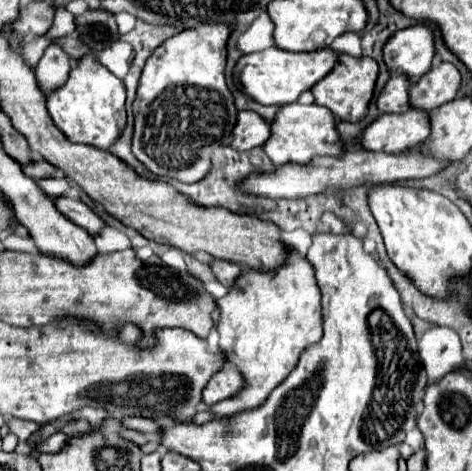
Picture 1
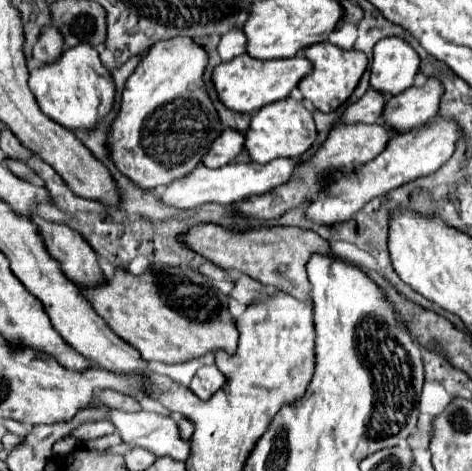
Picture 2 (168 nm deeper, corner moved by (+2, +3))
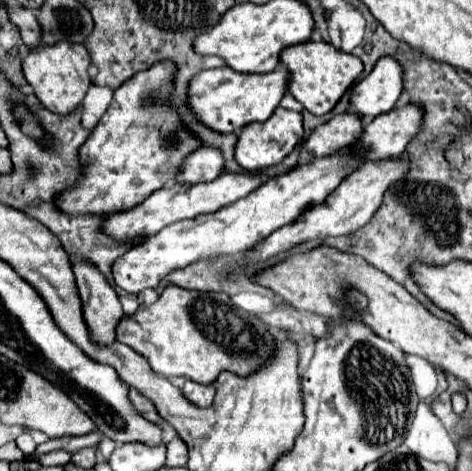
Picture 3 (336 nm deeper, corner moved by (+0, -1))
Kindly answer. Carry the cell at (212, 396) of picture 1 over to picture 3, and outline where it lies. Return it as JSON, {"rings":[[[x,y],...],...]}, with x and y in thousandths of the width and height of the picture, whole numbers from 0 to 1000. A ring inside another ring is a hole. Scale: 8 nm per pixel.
{"rings":[[[396,809],[383,830],[388,830],[392,847],[405,851],[413,864],[443,864],[451,856],[451,843],[456,843],[451,817],[417,817],[409,809]]]}

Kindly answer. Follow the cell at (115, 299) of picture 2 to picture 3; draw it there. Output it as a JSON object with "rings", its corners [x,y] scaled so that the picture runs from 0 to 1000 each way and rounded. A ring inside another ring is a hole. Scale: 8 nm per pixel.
{"rings":[[[358,605],[320,652],[294,652],[273,677],[261,677],[248,694],[248,720],[286,741],[307,762],[316,762],[316,775],[328,792],[350,800],[383,796],[426,817],[451,817],[468,788],[489,788],[506,800],[528,800],[544,783],[553,783],[583,754],[587,741],[587,715],[578,711],[578,703],[544,669],[498,656],[498,648],[477,622],[434,622],[430,656],[430,626],[422,618],[396,618],[371,605]]]}

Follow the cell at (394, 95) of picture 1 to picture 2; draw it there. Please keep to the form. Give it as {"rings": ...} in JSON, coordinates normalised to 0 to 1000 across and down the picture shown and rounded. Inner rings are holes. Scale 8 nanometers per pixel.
{"rings":[[[782,189],[756,219],[739,223],[735,236],[727,240],[722,257],[727,261],[803,261],[807,240],[811,240],[811,219],[816,210],[794,197],[794,189]]]}

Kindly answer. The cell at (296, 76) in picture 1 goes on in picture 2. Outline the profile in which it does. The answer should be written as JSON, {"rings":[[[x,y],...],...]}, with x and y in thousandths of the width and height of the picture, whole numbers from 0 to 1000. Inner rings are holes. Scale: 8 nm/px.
{"rings":[[[523,113],[468,134],[451,146],[451,176],[464,197],[464,210],[494,236],[511,240],[532,240],[549,236],[553,227],[612,206],[612,197],[633,180],[642,163],[650,163],[663,151],[663,134],[646,125],[642,113],[621,125],[600,125],[600,130],[532,130]]]}

